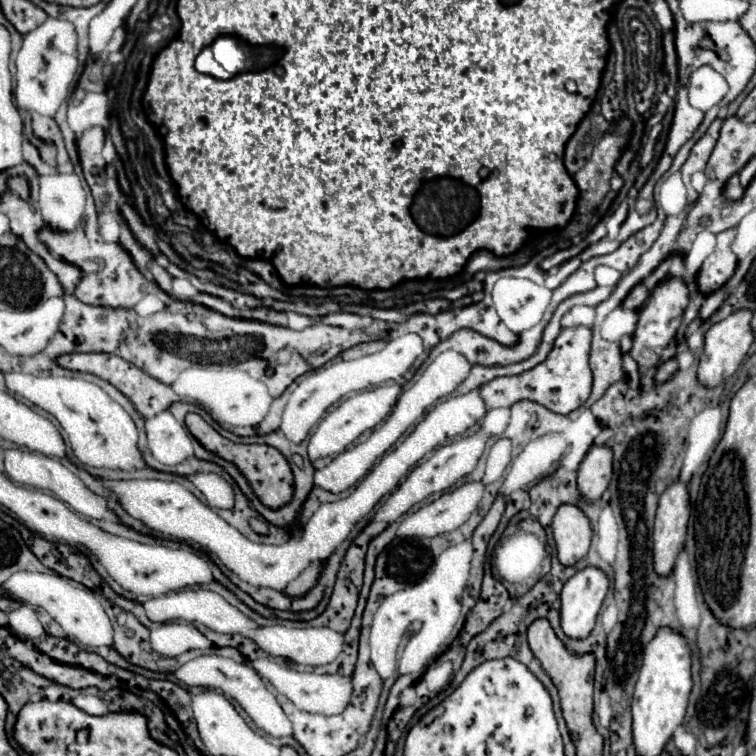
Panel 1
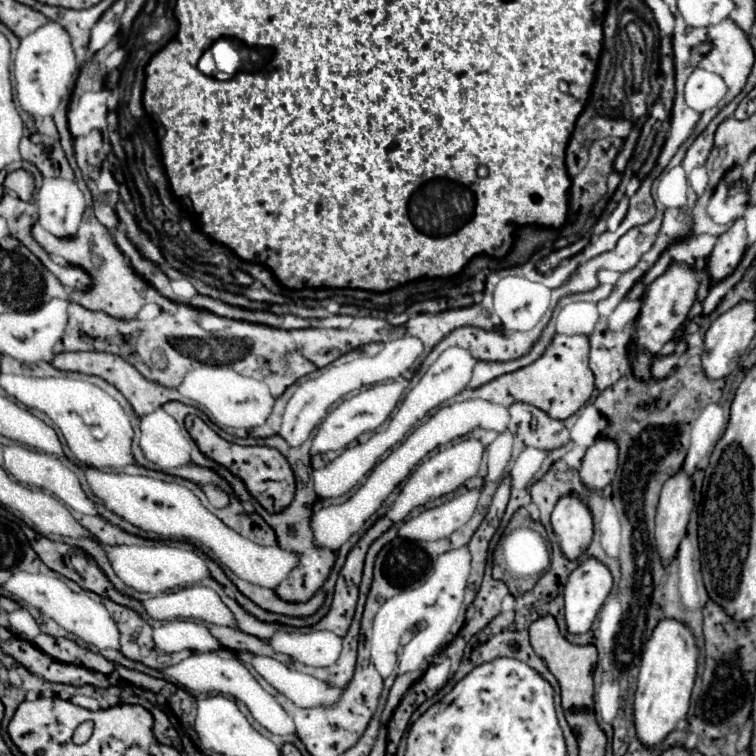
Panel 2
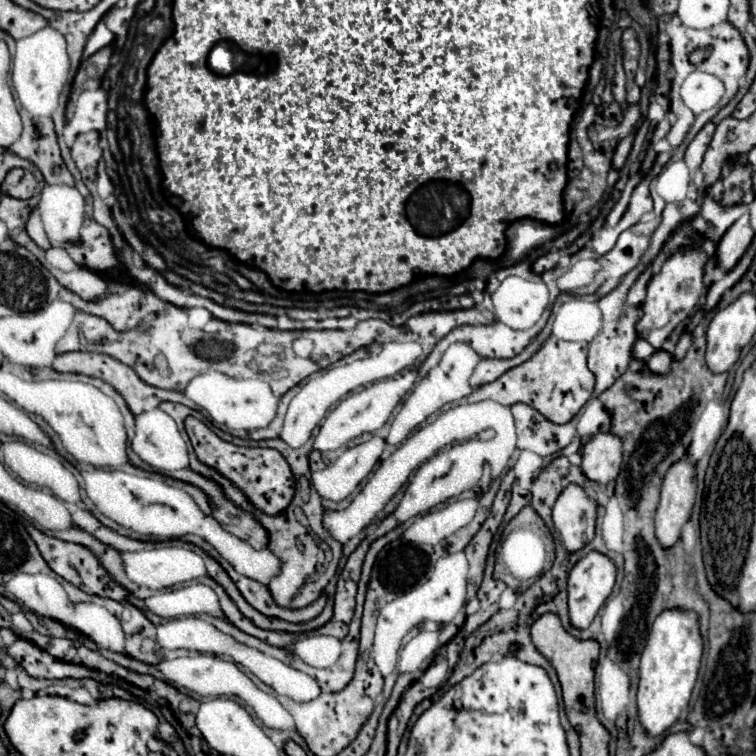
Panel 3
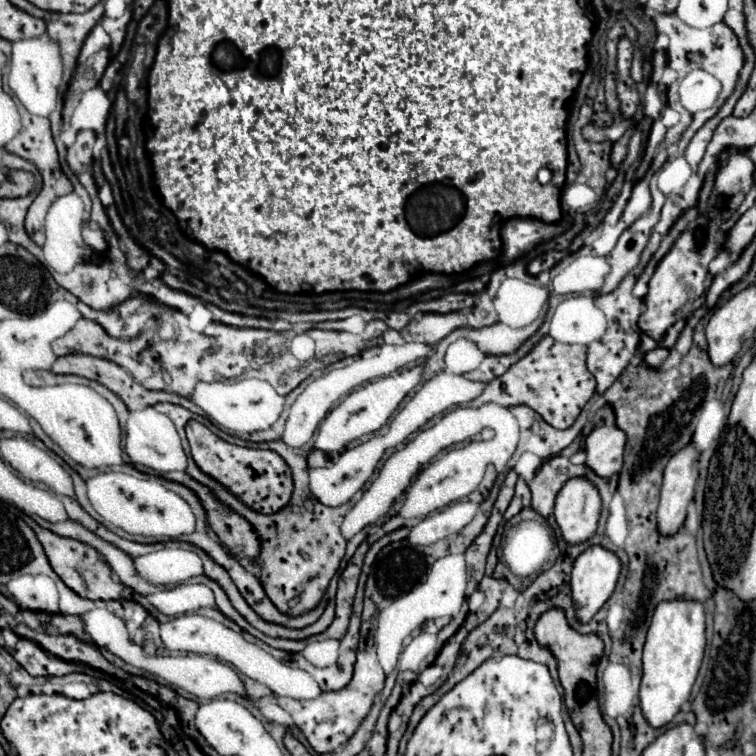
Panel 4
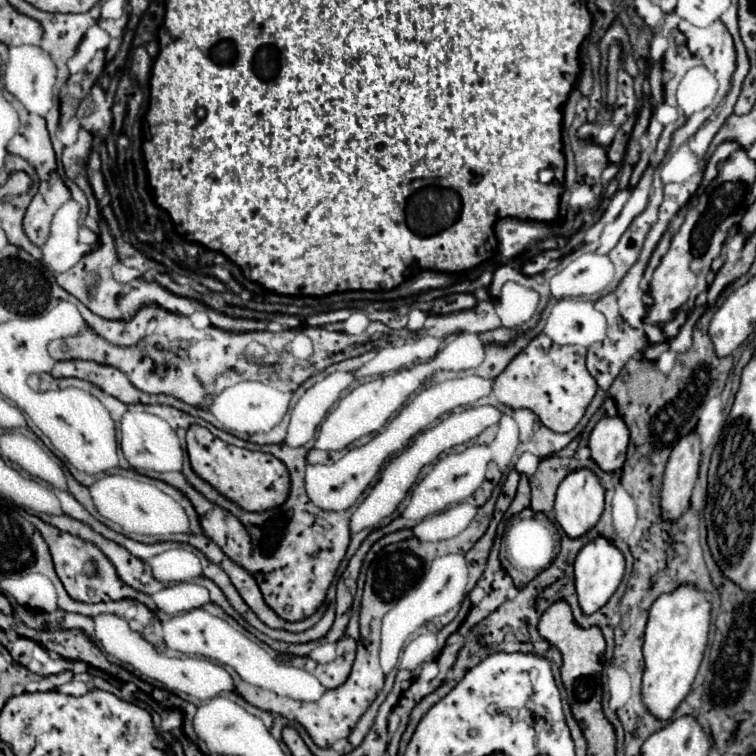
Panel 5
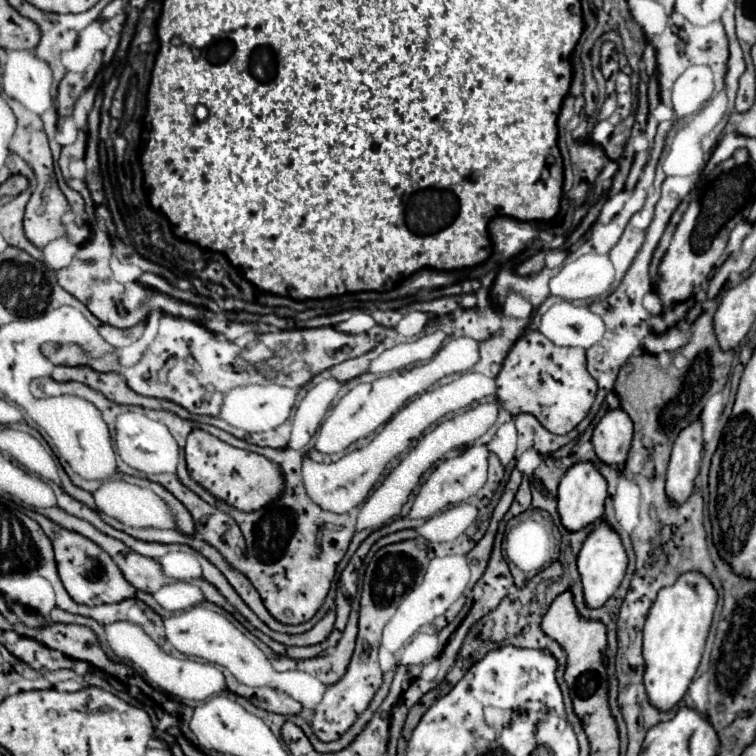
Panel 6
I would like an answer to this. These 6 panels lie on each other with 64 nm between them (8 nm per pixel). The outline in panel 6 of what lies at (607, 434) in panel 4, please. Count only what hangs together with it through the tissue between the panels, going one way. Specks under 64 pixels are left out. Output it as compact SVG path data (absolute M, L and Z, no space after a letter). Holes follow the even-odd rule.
M610 410L596 424L592 434L596 456L608 466L622 466L632 442L632 432L632 420L628 420L628 414L624 410Z

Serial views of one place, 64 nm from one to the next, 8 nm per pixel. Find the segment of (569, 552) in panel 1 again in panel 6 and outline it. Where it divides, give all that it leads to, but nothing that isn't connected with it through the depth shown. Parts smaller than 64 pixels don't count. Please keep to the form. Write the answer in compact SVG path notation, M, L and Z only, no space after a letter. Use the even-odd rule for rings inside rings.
M590 462L574 464L564 474L558 486L558 514L562 526L570 532L578 532L588 524L600 520L604 514L604 500L606 500L606 480L600 476L600 472L596 472L596 468Z

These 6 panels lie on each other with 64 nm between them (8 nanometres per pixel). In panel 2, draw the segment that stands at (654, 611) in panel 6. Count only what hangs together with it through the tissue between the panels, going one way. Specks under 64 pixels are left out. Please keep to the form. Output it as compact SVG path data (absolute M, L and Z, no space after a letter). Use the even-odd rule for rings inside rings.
M662 620L654 628L648 644L644 646L638 686L634 694L634 724L636 736L642 746L646 748L660 746L660 742L686 716L690 692L696 678L696 662L698 648L694 644L692 632L676 620Z

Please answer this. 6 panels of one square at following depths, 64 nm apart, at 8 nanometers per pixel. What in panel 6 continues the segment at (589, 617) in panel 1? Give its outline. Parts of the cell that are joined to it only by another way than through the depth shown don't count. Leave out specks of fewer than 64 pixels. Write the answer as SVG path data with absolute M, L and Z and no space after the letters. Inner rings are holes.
M600 520L594 532L586 538L578 554L578 572L580 572L580 580L584 588L584 602L588 608L600 608L614 594L614 590L620 586L624 578L626 566L628 566L628 558L620 542L620 536L604 520Z

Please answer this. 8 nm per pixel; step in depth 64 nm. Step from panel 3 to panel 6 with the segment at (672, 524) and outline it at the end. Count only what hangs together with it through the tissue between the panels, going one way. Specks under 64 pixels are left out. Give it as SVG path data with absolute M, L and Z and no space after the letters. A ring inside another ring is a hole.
M694 422L680 432L674 442L672 458L668 464L666 498L674 504L684 504L698 476L698 466L702 460L702 424Z

